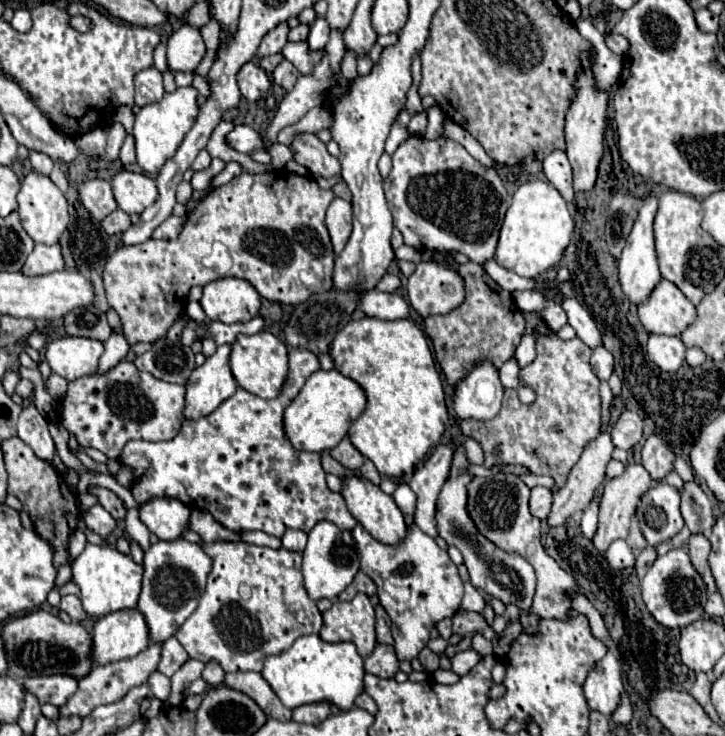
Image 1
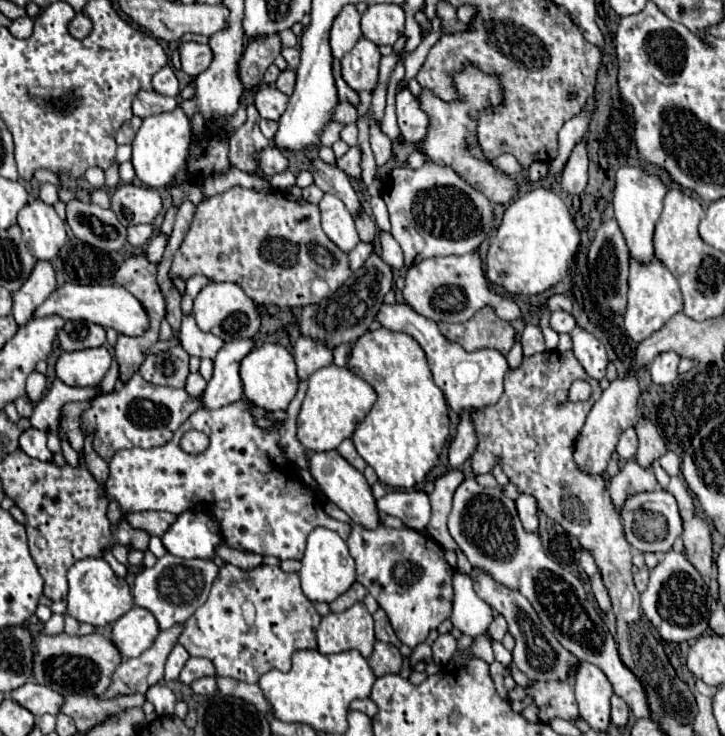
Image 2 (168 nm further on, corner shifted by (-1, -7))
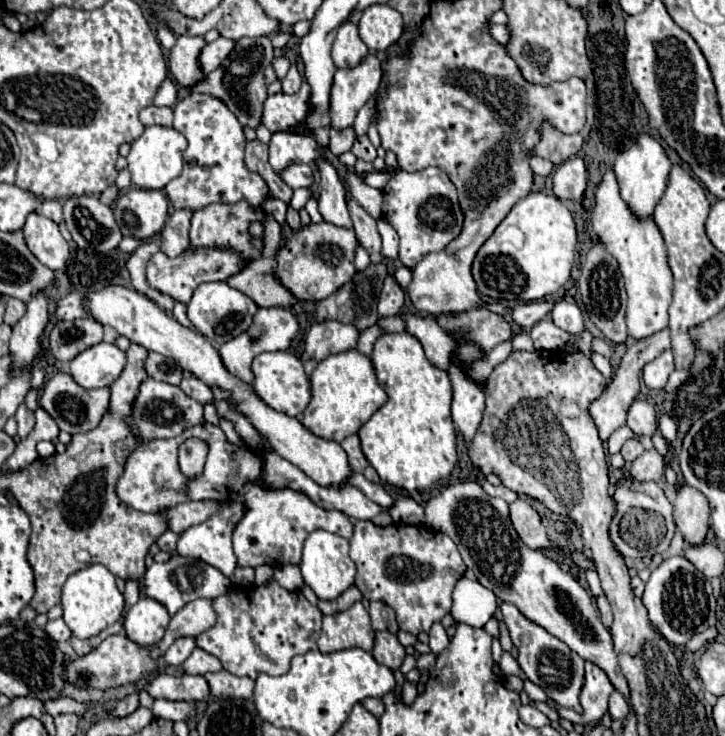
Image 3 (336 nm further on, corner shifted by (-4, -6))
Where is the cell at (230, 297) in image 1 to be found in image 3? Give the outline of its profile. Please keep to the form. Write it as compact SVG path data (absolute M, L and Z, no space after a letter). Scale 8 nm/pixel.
M208 282L208 284L198 286L186 308L188 308L188 320L192 322L192 326L202 336L210 338L212 344L218 344L218 346L246 332L248 326L252 324L252 316L258 310L254 300L250 300L244 292L228 286L226 282Z

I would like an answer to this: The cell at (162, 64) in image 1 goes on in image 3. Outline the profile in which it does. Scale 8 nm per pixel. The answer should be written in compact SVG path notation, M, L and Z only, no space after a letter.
M166 78L166 80L162 82L156 98L154 98L154 106L170 106L170 108L174 108L176 98L178 98L176 92L178 92L178 88L176 88L174 80L172 80L172 78Z

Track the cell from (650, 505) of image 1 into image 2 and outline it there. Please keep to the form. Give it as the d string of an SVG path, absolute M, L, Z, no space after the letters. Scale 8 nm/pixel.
M665 489L637 493L637 495L629 497L621 509L621 519L623 519L627 541L643 553L647 553L647 551L653 551L653 553L663 551L665 553L673 547L675 539L683 533L683 521L677 511L675 497Z

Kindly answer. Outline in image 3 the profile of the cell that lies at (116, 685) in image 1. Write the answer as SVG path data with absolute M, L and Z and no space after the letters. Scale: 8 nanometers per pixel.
M196 598L192 602L188 602L178 614L172 616L172 622L162 638L162 642L158 642L152 648L152 654L156 658L162 658L164 652L168 650L168 646L182 636L198 636L206 630L210 630L210 626L214 626L216 622L216 614L214 614L214 606L210 598Z

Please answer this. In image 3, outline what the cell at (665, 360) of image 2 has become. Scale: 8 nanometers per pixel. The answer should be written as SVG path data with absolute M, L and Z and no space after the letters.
M664 350L658 358L642 368L642 380L650 390L662 390L670 372L674 370L674 358L670 350Z

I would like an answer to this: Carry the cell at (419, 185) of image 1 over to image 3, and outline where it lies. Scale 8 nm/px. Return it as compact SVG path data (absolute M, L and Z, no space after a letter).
M430 166L422 172L398 170L384 186L384 218L394 226L400 236L398 260L414 268L426 254L444 250L462 228L462 212L458 206L456 188L438 166Z

